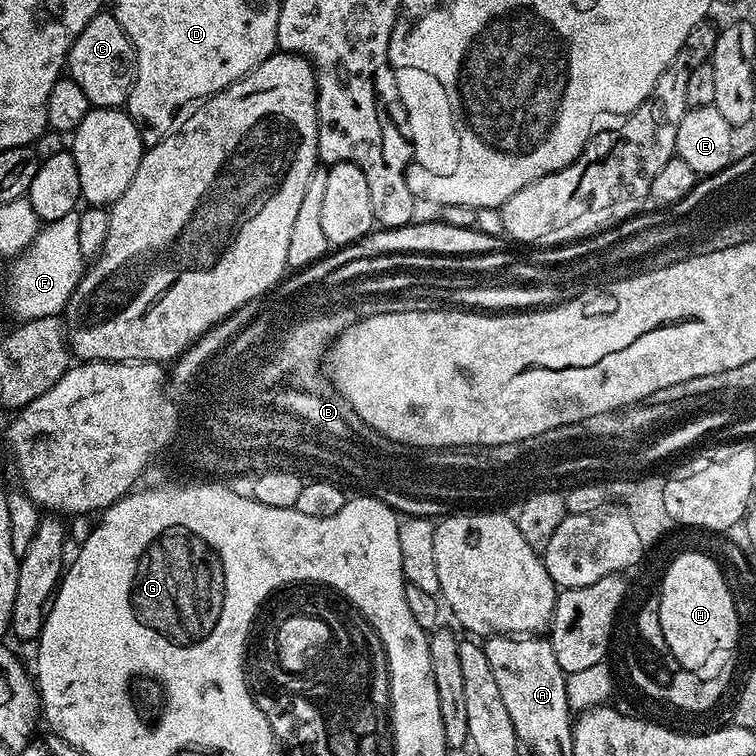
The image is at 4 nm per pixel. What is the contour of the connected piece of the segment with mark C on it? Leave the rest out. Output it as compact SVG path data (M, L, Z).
M102 10L90 18L90 22L86 22L86 30L74 38L68 51L66 72L70 79L82 86L82 94L86 94L92 108L120 108L127 105L136 75L136 51L115 14Z

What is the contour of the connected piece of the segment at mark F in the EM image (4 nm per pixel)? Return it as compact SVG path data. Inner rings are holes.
M71 212L66 214L66 218L45 223L28 249L11 261L12 269L8 272L8 312L17 316L17 321L60 316L70 302L70 294L74 294L86 267L86 259L78 246L79 220L79 215Z

